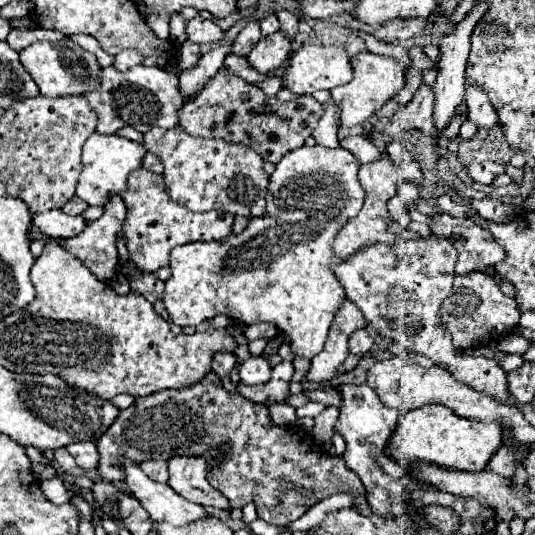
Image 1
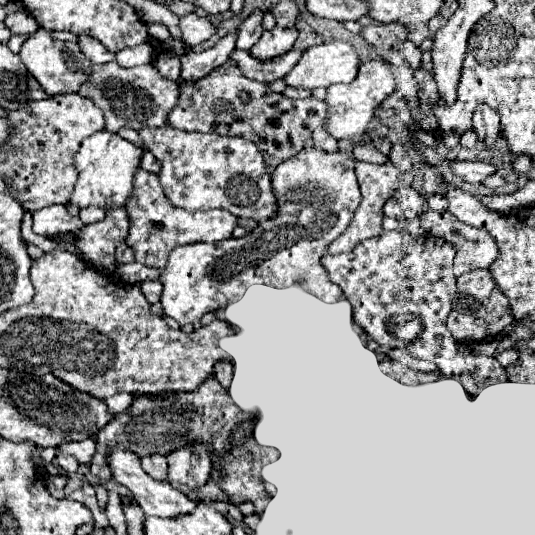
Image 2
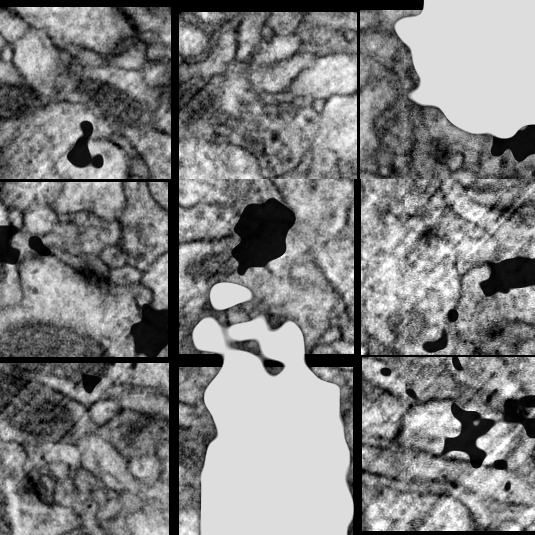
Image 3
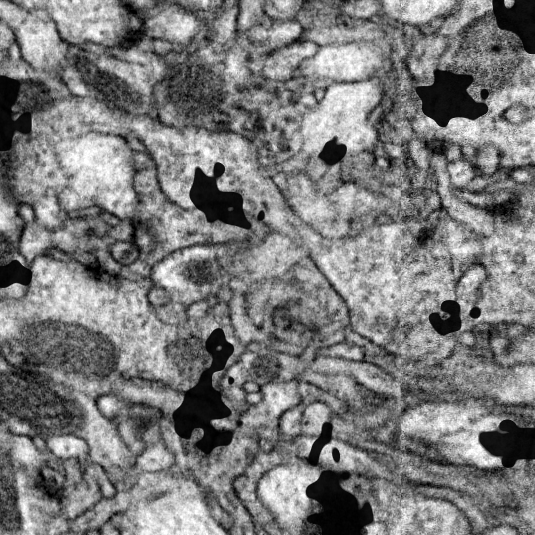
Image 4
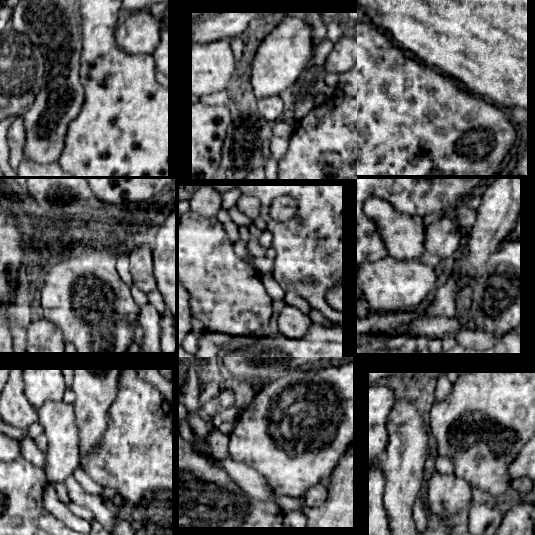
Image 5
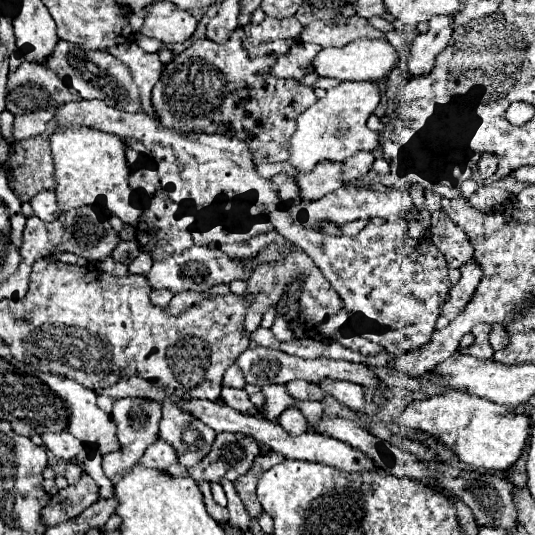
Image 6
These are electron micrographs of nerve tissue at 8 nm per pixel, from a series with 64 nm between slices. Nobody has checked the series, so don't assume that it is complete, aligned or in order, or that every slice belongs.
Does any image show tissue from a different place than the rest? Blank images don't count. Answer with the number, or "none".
5

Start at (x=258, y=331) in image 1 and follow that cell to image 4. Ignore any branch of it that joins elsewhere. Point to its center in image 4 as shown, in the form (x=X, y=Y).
(x=302, y=282)

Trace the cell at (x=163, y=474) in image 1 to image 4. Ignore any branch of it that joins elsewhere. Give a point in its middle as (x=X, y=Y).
(x=156, y=458)

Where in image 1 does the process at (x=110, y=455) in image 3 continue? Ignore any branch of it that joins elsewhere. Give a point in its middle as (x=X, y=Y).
(x=161, y=503)

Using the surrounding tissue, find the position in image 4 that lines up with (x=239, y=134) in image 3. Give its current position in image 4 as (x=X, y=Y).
(x=239, y=122)

